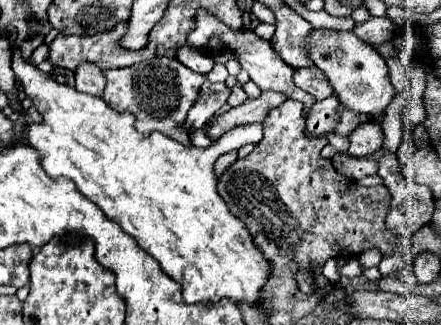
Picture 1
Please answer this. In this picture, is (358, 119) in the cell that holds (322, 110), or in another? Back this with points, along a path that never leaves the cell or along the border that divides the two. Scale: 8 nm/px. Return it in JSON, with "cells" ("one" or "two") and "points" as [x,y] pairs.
{"cells":"two","points":[[333,132],[333,129],[336,128],[337,123],[340,121],[340,104]]}

